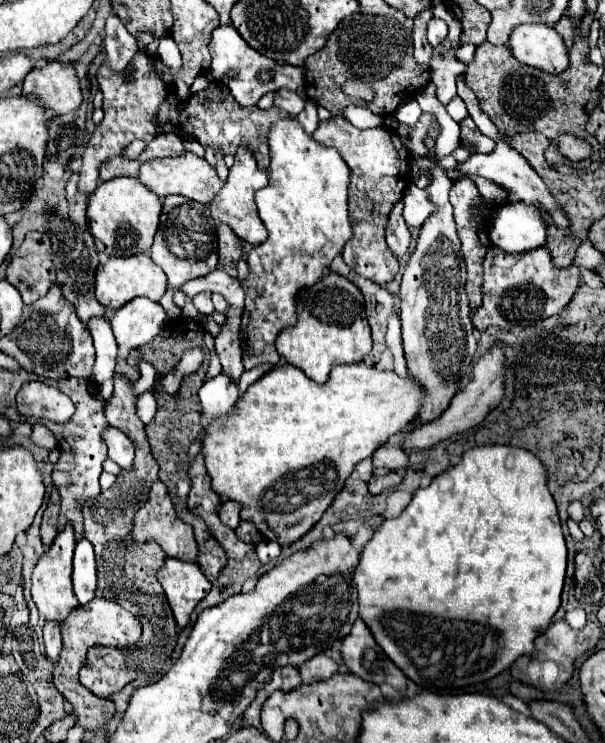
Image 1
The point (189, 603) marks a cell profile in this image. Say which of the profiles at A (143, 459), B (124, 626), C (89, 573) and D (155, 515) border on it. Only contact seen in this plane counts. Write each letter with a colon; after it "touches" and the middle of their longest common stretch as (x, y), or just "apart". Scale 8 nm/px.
A: touches (165, 594)
B: apart
C: apart
D: touches (180, 559)

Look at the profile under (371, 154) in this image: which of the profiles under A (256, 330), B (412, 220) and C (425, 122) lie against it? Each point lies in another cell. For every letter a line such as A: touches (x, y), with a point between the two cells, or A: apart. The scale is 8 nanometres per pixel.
A: touches (347, 188)
B: touches (405, 189)
C: touches (403, 143)

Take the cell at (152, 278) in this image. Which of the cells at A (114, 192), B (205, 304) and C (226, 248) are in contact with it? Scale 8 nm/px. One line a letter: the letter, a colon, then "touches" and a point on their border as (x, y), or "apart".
A: touches (130, 255)
B: apart
C: apart

